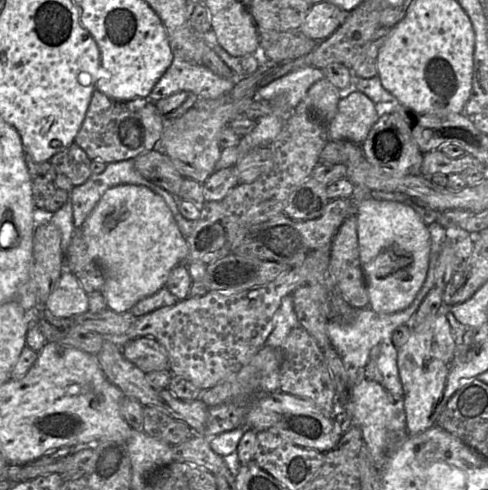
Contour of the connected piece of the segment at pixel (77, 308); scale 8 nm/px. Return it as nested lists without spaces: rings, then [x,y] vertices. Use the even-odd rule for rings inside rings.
[[[64,269],[56,288],[48,296],[42,307],[60,318],[82,314],[88,311],[88,294],[82,288],[78,278]]]

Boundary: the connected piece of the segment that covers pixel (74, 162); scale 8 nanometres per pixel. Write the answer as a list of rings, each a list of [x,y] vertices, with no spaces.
[[[75,143],[55,154],[49,161],[57,173],[61,173],[69,178],[73,186],[85,183],[92,175],[90,169],[92,160]]]

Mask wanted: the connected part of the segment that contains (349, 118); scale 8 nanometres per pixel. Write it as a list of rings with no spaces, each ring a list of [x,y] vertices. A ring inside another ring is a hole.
[[[359,91],[339,100],[337,113],[326,126],[329,139],[362,143],[378,119],[375,103]]]

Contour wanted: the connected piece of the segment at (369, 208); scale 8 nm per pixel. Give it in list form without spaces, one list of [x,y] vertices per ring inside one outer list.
[[[369,198],[356,208],[360,263],[369,296],[369,307],[389,315],[409,307],[427,276],[431,239],[428,226],[408,205]]]

